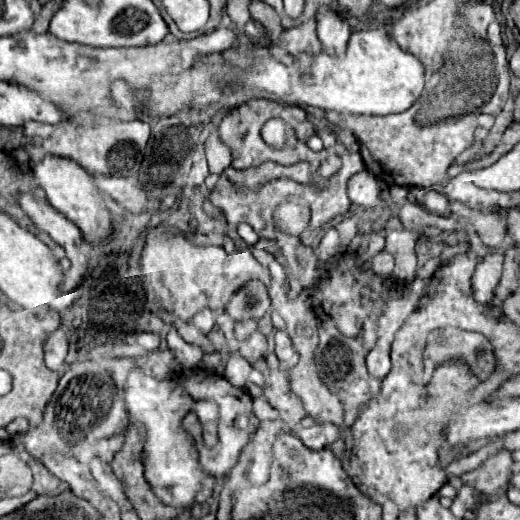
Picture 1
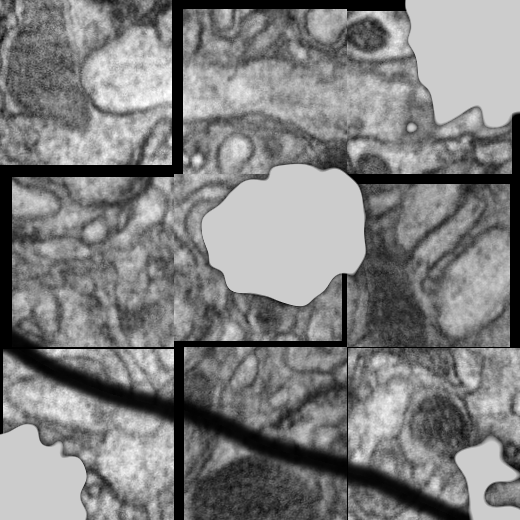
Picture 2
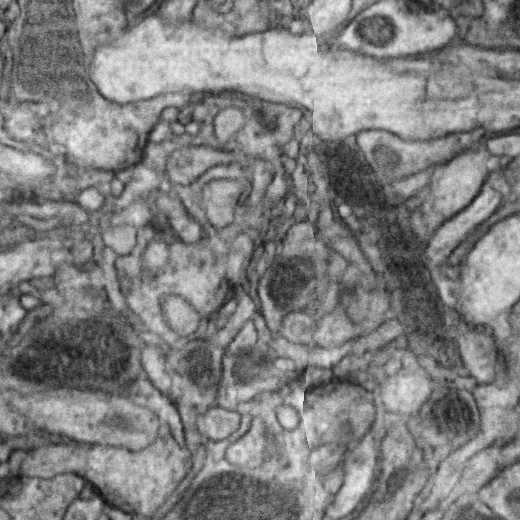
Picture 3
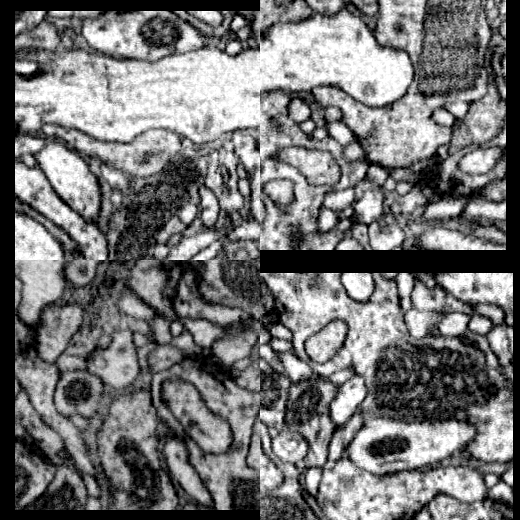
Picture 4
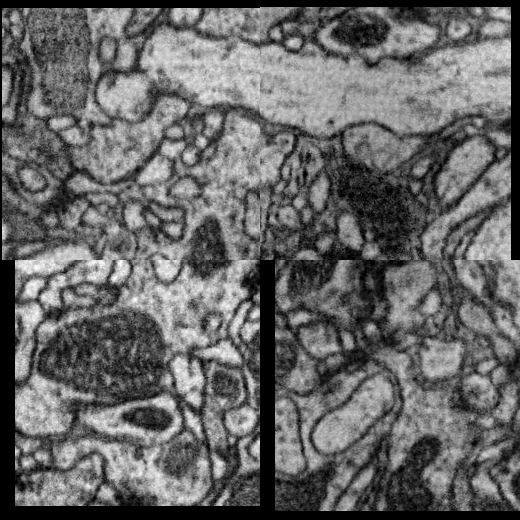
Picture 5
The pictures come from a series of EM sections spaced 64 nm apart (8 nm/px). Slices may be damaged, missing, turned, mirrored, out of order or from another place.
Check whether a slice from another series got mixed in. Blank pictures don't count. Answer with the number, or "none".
none

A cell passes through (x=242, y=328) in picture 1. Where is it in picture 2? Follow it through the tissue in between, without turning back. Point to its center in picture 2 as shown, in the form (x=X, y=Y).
(x=301, y=354)

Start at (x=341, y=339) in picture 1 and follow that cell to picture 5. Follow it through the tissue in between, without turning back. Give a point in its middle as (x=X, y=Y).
(x=225, y=388)

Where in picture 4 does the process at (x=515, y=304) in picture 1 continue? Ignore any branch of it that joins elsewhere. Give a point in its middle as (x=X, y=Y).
(x=505, y=340)

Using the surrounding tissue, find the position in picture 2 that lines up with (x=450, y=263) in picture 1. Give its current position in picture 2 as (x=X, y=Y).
(x=82, y=292)

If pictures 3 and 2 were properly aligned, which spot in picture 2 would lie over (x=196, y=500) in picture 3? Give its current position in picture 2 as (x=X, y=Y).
(x=215, y=490)

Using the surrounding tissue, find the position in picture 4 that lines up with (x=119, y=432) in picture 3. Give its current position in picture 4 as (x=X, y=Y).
(x=392, y=456)

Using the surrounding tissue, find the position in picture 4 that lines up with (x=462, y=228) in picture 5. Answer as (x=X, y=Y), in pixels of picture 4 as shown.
(x=63, y=232)

